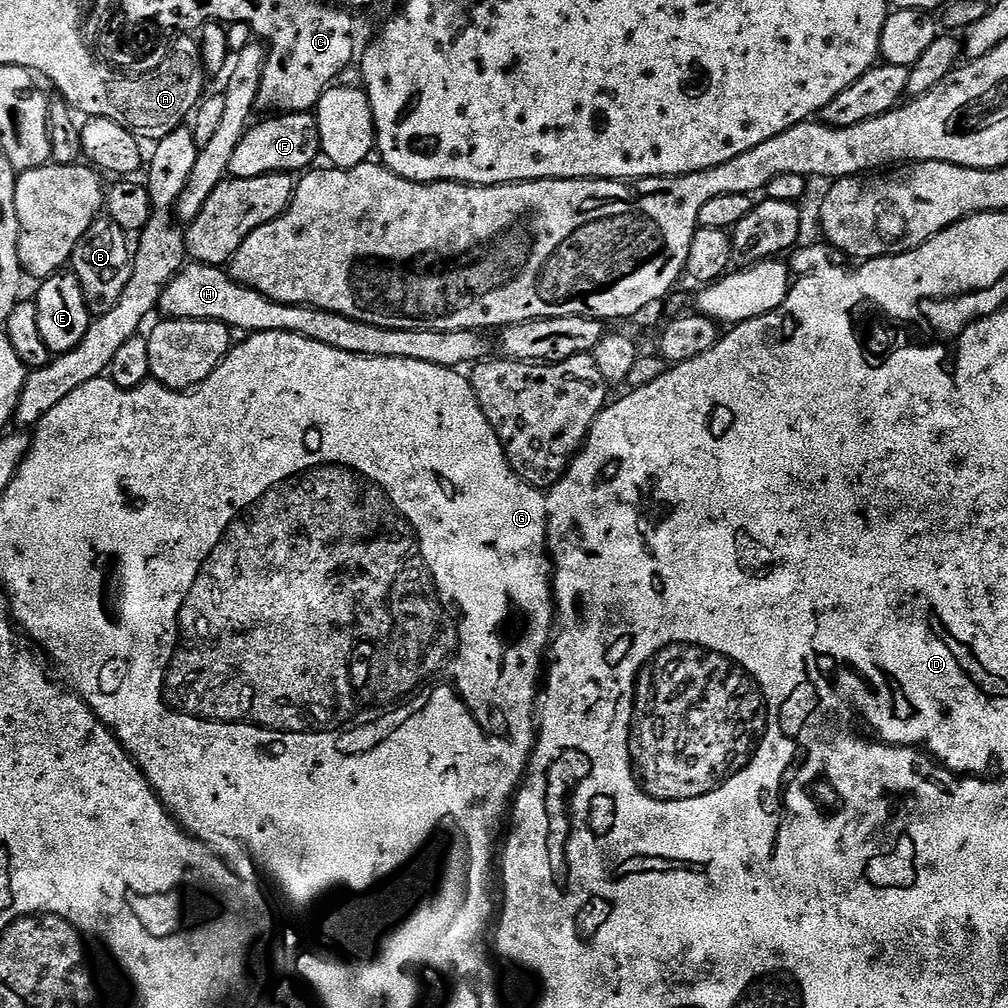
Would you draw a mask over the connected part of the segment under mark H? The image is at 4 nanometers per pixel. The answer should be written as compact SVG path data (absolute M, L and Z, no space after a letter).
M185 263L184 269L166 286L160 299L159 311L170 320L213 320L224 324L228 329L240 334L253 332L289 332L298 334L302 338L310 338L314 342L322 342L322 346L334 346L334 350L342 350L346 354L358 354L366 358L402 358L414 362L430 362L434 366L459 369L460 364L475 366L481 360L487 360L493 355L492 344L485 333L480 330L467 332L443 332L442 330L398 330L397 328L383 328L366 322L358 322L354 318L346 318L342 314L334 314L330 310L312 308L309 304L283 304L277 300L266 298L253 288L247 288L233 280L223 267L215 264Z

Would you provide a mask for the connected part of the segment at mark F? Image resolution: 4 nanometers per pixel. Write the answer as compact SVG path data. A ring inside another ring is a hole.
M306 112L276 114L271 118L264 118L261 124L253 123L244 133L242 142L238 142L238 150L234 150L234 158L230 158L228 176L258 178L271 172L300 174L311 169L321 156L320 134L315 115Z

